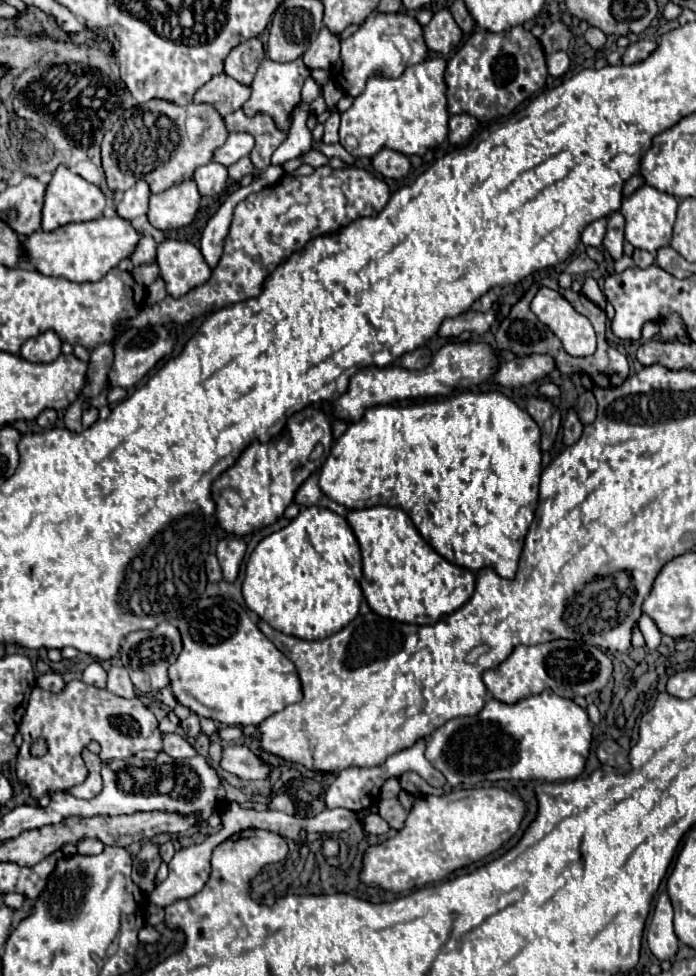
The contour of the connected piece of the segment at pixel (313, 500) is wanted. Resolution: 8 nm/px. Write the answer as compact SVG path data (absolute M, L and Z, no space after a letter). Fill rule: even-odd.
M316 472L316 474L312 474L312 476L300 486L300 490L296 492L296 502L298 502L298 504L302 504L302 506L312 506L312 504L318 504L318 502L320 502L322 490L320 490L320 486L318 486L318 478L320 478L320 474Z

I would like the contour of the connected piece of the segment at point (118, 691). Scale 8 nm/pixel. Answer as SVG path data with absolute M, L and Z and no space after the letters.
M112 666L108 670L108 690L116 696L122 696L122 698L134 696L134 686L132 686L130 676L124 666Z

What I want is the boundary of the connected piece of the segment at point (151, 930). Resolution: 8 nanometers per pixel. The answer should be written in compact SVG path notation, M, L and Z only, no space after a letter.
M144 926L138 932L138 940L144 944L156 944L156 942L160 942L160 938L162 938L162 934L154 926Z

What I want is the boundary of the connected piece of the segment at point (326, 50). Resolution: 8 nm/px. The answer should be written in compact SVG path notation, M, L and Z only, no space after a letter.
M322 28L318 38L310 44L310 48L304 52L302 58L310 70L332 68L340 58L340 38L332 34L328 28Z

